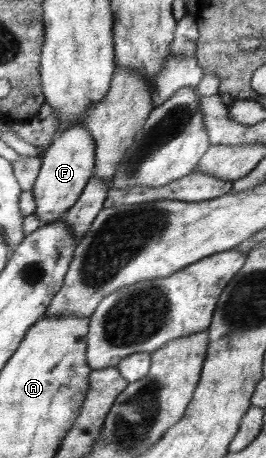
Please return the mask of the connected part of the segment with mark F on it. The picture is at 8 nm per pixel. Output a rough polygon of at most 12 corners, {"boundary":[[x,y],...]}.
{"boundary":[[83,120],[41,154],[33,188],[41,225],[61,220],[96,169]]}

